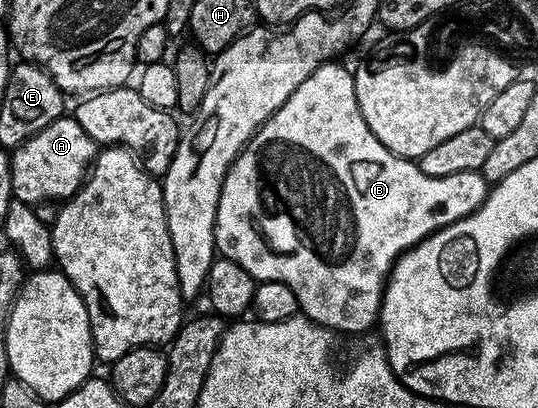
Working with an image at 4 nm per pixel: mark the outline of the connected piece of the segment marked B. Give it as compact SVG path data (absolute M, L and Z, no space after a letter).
M333 60L322 64L294 92L290 92L290 100L278 108L278 112L270 115L256 130L248 143L245 144L240 155L232 162L232 167L226 172L222 192L218 196L218 212L216 213L216 248L223 257L237 262L257 282L278 280L290 288L294 288L294 296L298 296L299 313L320 326L326 326L333 332L345 330L348 334L360 334L377 325L380 317L380 305L384 299L384 288L392 265L410 247L418 245L423 238L428 238L434 231L441 230L443 226L454 224L466 216L470 216L484 203L488 196L490 183L488 183L479 170L474 172L454 172L454 176L431 178L422 172L415 161L399 158L392 154L374 132L362 120L362 112L358 108L356 89L354 88L354 74L351 69L339 66L339 61Z

